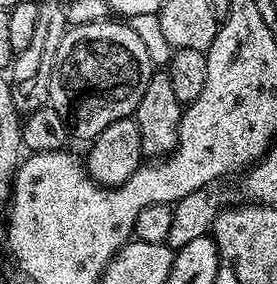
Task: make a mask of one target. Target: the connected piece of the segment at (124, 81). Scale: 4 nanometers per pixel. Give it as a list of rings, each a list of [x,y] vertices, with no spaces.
[[[104,19],[73,25],[68,28],[49,79],[49,102],[52,109],[65,119],[68,130],[79,137],[94,139],[109,123],[134,114],[149,79],[153,66],[137,32],[119,19]]]

